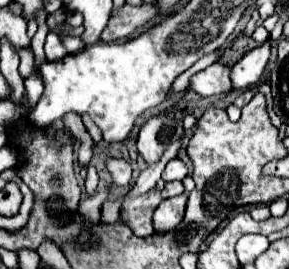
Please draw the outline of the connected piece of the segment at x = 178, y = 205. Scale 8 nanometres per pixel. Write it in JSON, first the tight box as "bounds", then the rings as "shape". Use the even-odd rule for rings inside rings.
{"bounds":[152,194,188,234],"shape":[[[180,194],[180,196],[174,196],[174,198],[162,200],[160,206],[154,210],[154,218],[152,218],[154,232],[164,234],[164,232],[174,230],[182,222],[182,218],[184,218],[186,200],[188,200],[186,194]]]}

